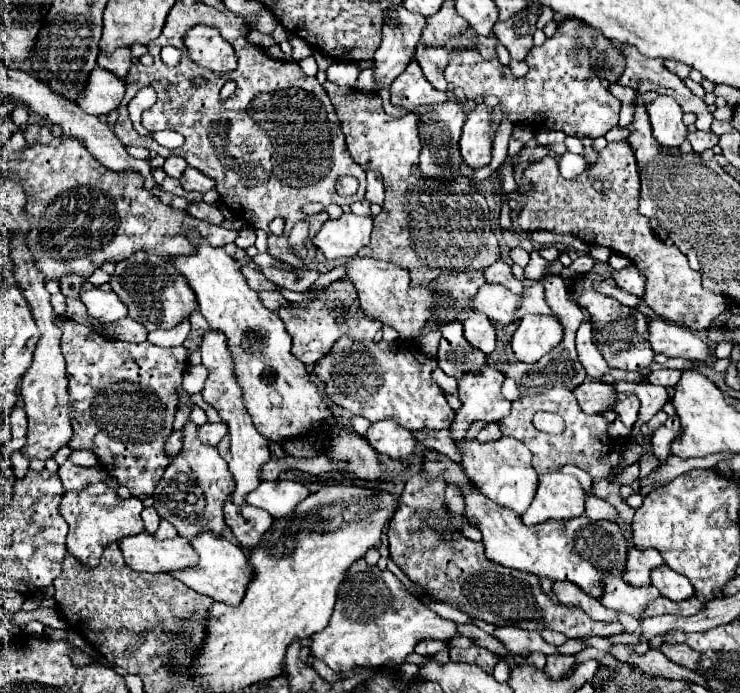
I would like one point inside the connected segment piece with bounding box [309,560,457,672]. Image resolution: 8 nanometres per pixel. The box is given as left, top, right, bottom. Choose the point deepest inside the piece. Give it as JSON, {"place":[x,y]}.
{"place":[376,619]}

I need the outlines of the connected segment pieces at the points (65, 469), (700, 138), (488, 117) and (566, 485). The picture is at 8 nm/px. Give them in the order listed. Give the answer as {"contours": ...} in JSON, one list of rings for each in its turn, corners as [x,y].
{"contours":[[[[65,462],[59,468],[59,478],[65,486],[65,490],[69,492],[79,492],[81,488],[85,488],[85,484],[95,484],[95,482],[103,482],[107,478],[105,468],[95,466],[95,468],[83,468],[83,466],[75,466],[73,462]]],[[[693,132],[693,134],[689,134],[689,144],[693,146],[693,152],[703,152],[703,150],[707,150],[707,148],[713,148],[717,142],[719,142],[719,136],[717,134],[713,134],[713,132]]],[[[485,102],[477,104],[463,126],[461,134],[461,156],[471,168],[487,166],[491,162],[491,122],[493,122],[493,108],[489,108]]],[[[549,472],[539,476],[537,494],[531,508],[525,510],[521,522],[535,526],[545,520],[577,518],[585,512],[585,492],[575,476]]]]}

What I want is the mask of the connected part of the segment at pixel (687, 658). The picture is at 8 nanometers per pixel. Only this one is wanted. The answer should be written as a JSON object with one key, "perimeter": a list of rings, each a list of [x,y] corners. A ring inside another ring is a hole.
{"perimeter":[[[661,644],[661,648],[659,648],[671,662],[675,662],[675,664],[679,664],[679,666],[685,666],[685,668],[689,668],[689,670],[693,670],[693,672],[697,672],[697,652],[693,652],[689,646],[685,646],[685,644]]]}

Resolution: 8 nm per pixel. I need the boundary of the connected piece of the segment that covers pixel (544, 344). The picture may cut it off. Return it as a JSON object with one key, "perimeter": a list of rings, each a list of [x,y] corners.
{"perimeter":[[[527,314],[513,334],[513,352],[519,362],[533,364],[563,340],[563,326],[551,316]]]}

